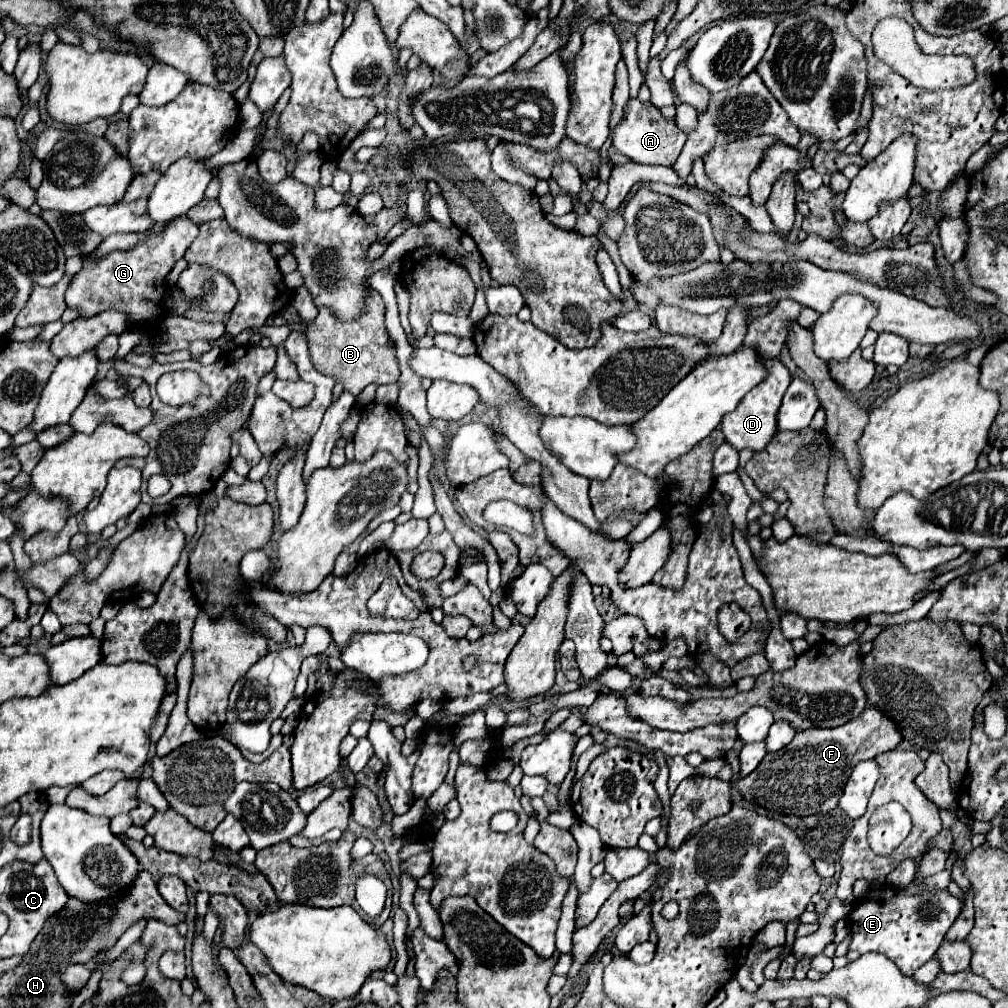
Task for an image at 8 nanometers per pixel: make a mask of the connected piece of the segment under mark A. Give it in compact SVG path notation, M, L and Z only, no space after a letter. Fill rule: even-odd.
M639 99L627 101L623 125L619 125L611 131L613 131L613 137L611 137L613 147L619 153L623 153L625 157L629 157L633 163L639 163L639 165L671 167L677 161L677 157L679 157L679 153L687 141L687 135L677 129L675 121L665 119L655 105L641 103Z

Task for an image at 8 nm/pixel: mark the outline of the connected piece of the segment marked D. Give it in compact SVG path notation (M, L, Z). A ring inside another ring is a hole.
M767 359L765 367L767 367L767 377L763 379L763 383L759 383L759 387L755 387L755 391L751 391L751 395L747 395L747 399L743 399L743 403L739 403L739 407L735 411L731 411L731 415L723 417L721 431L725 435L725 441L735 445L737 451L741 451L741 449L761 451L775 435L775 429L777 429L775 415L777 415L781 399L791 383L791 373L779 359Z

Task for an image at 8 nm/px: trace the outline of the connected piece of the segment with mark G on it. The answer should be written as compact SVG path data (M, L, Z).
M183 215L171 221L161 233L153 233L143 243L137 243L127 251L111 251L97 259L95 255L85 255L83 269L71 279L67 287L67 307L81 309L83 317L97 315L99 311L107 309L117 309L129 317L129 325L153 325L155 321L159 321L159 305L163 305L165 295L165 287L161 281L165 281L169 273L169 265L175 265L179 259L183 259L187 247L197 235L199 227Z

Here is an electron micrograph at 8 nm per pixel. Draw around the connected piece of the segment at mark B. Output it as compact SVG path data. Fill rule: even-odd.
M371 289L365 299L363 315L355 321L343 323L339 321L329 307L319 307L319 315L313 323L299 321L307 327L305 335L311 339L311 361L321 373L335 375L335 379L343 381L345 389L357 397L369 383L395 383L399 379L399 363L395 357L395 349L389 343L389 335L383 323L385 305L381 295Z

